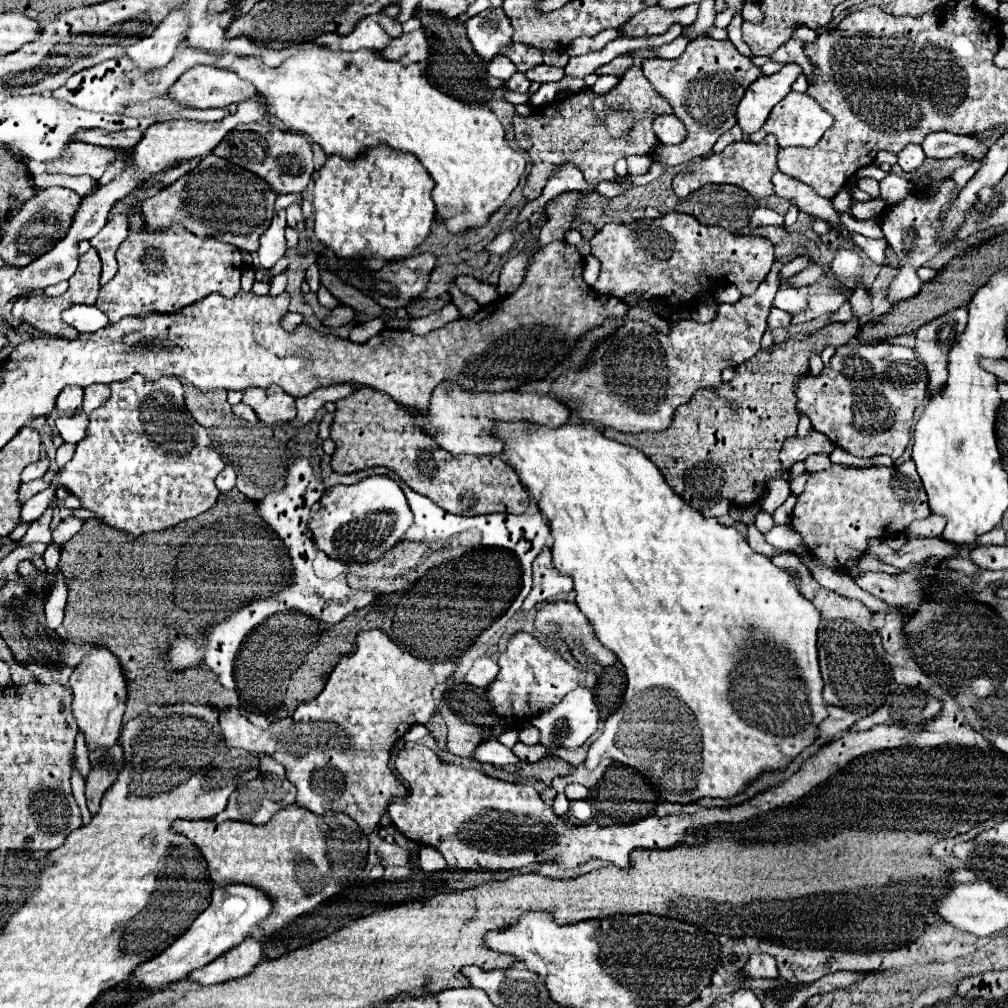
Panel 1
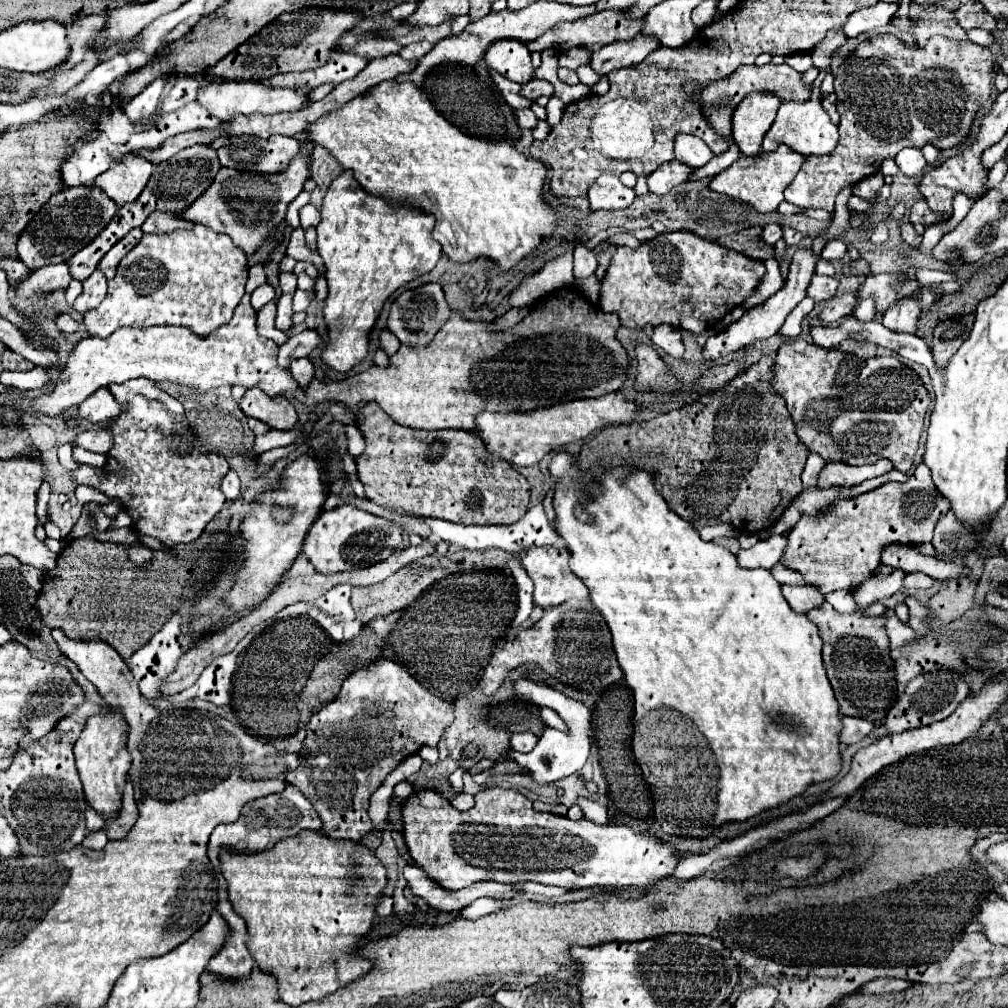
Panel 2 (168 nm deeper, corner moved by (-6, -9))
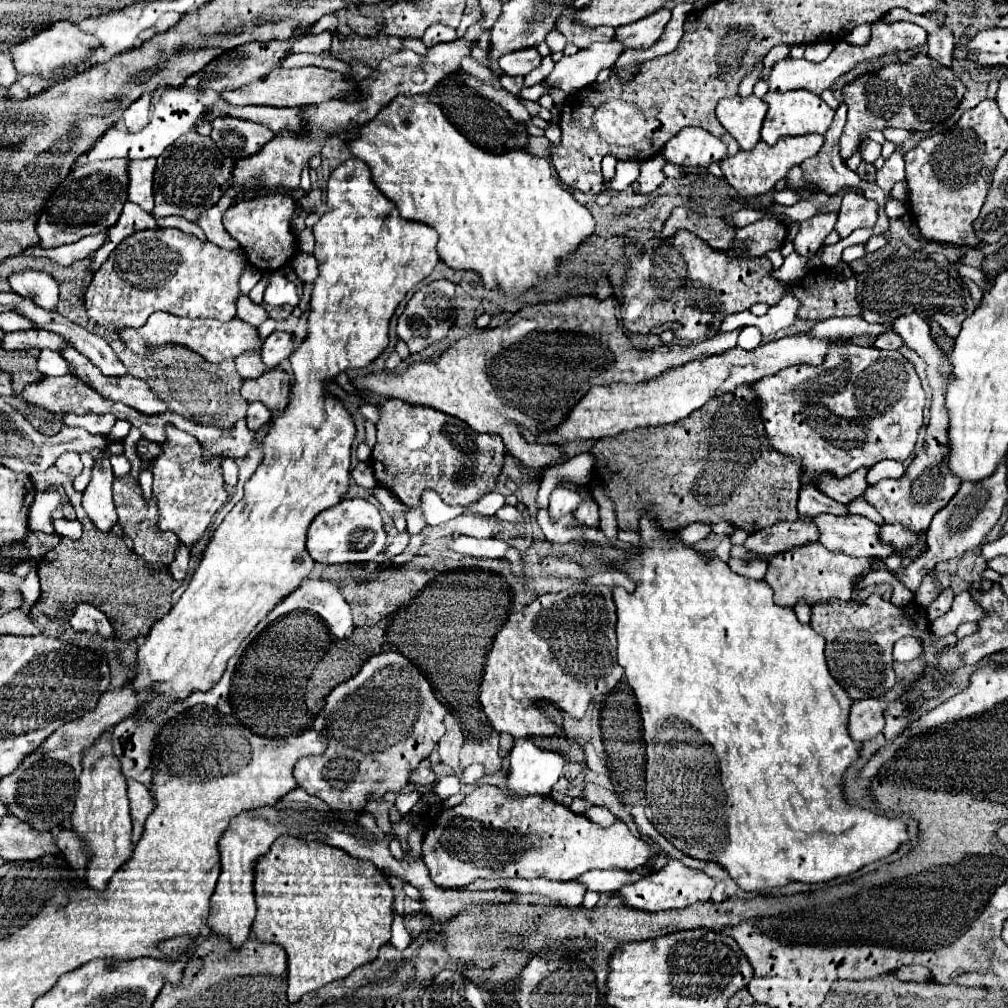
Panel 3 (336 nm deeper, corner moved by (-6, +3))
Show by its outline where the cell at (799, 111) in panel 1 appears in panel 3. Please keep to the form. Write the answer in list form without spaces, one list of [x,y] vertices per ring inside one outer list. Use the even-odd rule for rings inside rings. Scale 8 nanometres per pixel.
[[[768,91],[762,99],[768,103],[768,113],[762,125],[762,141],[766,141],[768,145],[774,145],[784,135],[810,135],[810,133],[824,135],[834,119],[834,111],[818,95],[810,91],[788,91],[788,93]]]

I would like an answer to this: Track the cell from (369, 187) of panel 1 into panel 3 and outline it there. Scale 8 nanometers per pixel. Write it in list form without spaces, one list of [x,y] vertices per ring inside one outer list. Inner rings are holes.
[[[348,159],[346,163],[342,163],[340,167],[336,167],[328,179],[328,193],[326,193],[326,205],[328,205],[328,211],[320,217],[320,221],[314,225],[314,237],[316,237],[316,249],[314,249],[314,257],[318,259],[318,269],[320,269],[320,275],[318,279],[314,281],[314,291],[312,291],[312,299],[310,299],[310,317],[308,317],[308,335],[304,339],[304,343],[294,351],[294,355],[290,357],[290,363],[292,363],[292,371],[294,371],[294,387],[292,387],[292,401],[290,405],[286,407],[286,411],[282,413],[274,413],[272,415],[272,423],[270,423],[270,429],[268,429],[268,435],[264,437],[264,455],[266,459],[262,461],[262,465],[256,469],[256,473],[250,477],[250,481],[244,485],[244,497],[234,505],[234,509],[226,515],[226,519],[216,527],[204,555],[202,555],[202,561],[200,565],[196,567],[186,591],[182,593],[182,597],[178,599],[178,603],[170,609],[168,615],[164,615],[160,621],[154,623],[154,627],[150,629],[150,633],[146,635],[146,643],[142,643],[142,647],[138,649],[138,671],[134,675],[134,689],[144,689],[144,687],[152,687],[156,685],[156,689],[160,691],[160,695],[148,703],[144,703],[138,713],[144,713],[144,715],[152,715],[156,709],[162,709],[166,707],[170,701],[174,699],[182,699],[186,695],[190,695],[194,689],[200,689],[200,691],[208,691],[218,679],[220,675],[224,673],[226,669],[226,663],[228,659],[236,653],[238,645],[242,643],[242,639],[288,595],[292,593],[296,587],[300,587],[300,583],[310,575],[312,567],[314,567],[314,561],[310,559],[308,551],[306,551],[306,531],[312,523],[312,519],[324,511],[324,509],[330,509],[332,505],[336,505],[346,489],[348,489],[348,471],[350,471],[350,447],[352,447],[352,441],[354,441],[354,433],[356,433],[356,427],[354,427],[354,419],[348,415],[348,411],[342,407],[342,403],[324,391],[324,381],[330,381],[334,375],[338,375],[340,371],[344,369],[352,369],[352,367],[366,367],[368,363],[372,363],[388,345],[388,321],[390,317],[394,315],[398,303],[404,299],[404,295],[416,285],[420,283],[424,277],[428,277],[432,273],[432,269],[436,267],[436,263],[440,261],[438,253],[436,253],[436,243],[438,243],[438,233],[434,233],[432,227],[428,227],[426,223],[418,223],[418,221],[408,221],[404,217],[400,217],[396,205],[388,205],[388,199],[378,191],[378,187],[372,183],[370,175],[366,173],[366,163],[358,161],[358,159]]]

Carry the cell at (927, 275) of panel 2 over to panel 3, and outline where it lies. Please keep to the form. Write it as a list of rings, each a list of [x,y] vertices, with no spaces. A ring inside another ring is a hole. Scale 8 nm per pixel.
[[[954,263],[954,269],[962,275],[962,277],[968,277],[968,279],[972,279],[974,283],[978,283],[980,285],[980,289],[988,289],[988,283],[986,283],[986,279],[984,279],[984,273],[982,273],[982,269],[978,269],[978,267],[968,267],[968,265],[962,265],[962,263]]]

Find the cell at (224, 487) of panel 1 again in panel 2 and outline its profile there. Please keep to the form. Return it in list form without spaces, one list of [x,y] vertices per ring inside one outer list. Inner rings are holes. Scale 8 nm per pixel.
[[[230,469],[230,471],[224,475],[222,491],[224,491],[226,499],[238,499],[238,497],[240,497],[240,479],[238,479],[236,471]]]

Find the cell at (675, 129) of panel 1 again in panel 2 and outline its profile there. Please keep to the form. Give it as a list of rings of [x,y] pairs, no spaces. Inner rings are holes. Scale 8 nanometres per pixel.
[[[684,133],[676,135],[674,151],[676,151],[676,161],[680,161],[692,169],[706,165],[714,157],[710,147],[702,139],[698,139],[696,135],[684,135]]]

